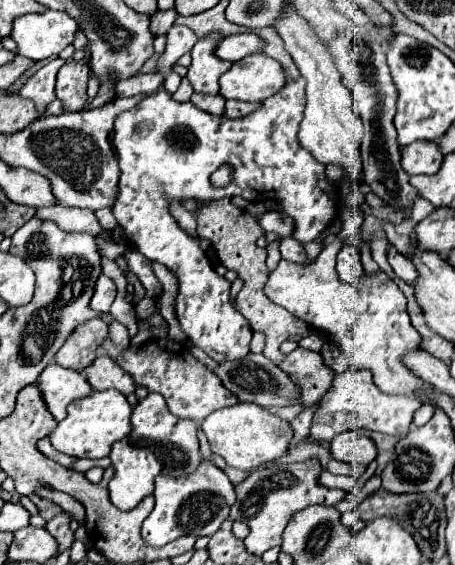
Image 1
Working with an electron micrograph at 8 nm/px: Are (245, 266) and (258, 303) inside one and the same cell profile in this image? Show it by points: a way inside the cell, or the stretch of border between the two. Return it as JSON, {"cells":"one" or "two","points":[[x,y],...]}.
{"cells":"one","points":[[251,285]]}

